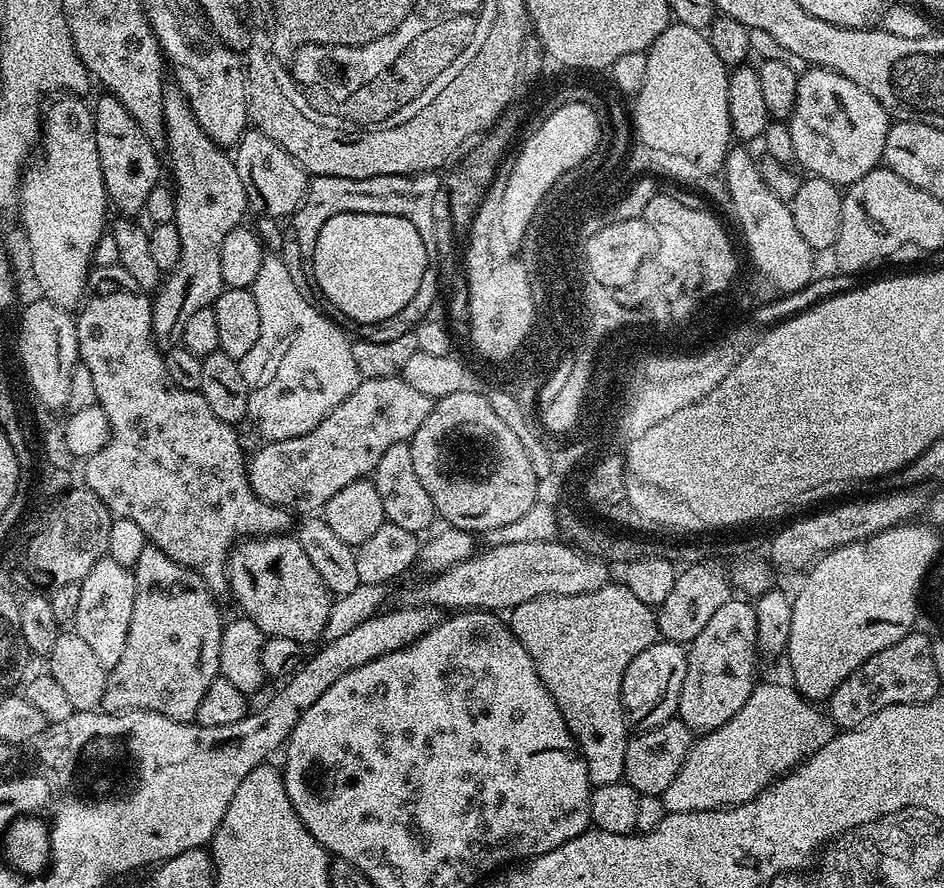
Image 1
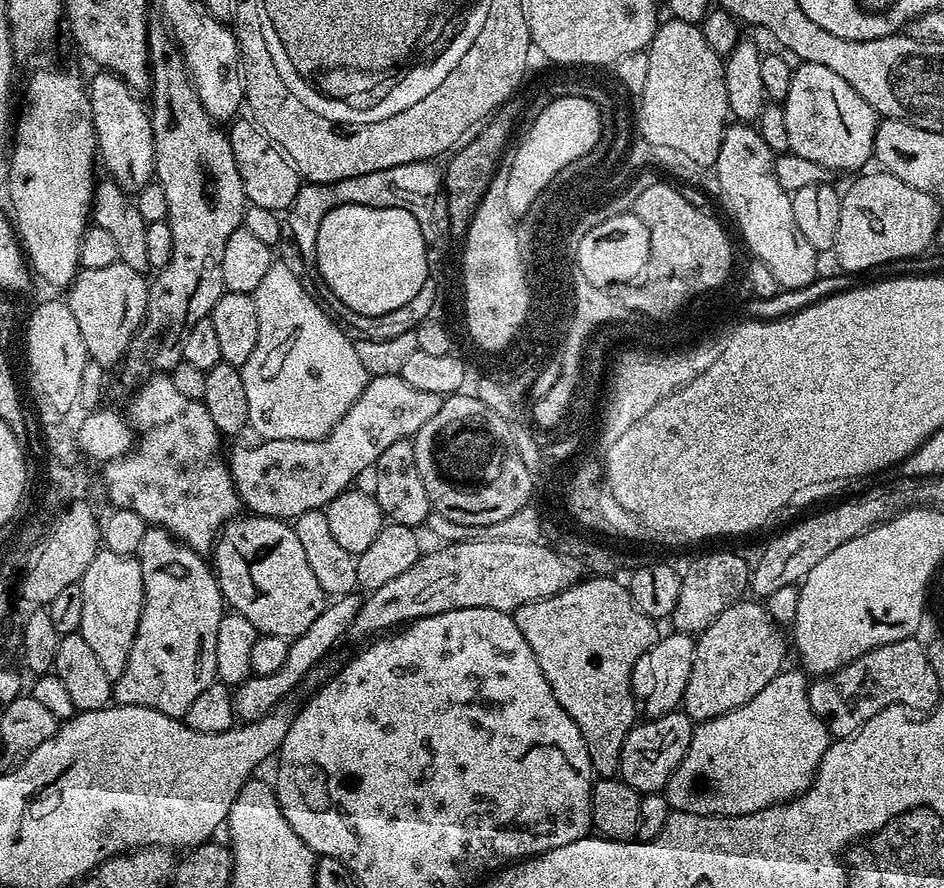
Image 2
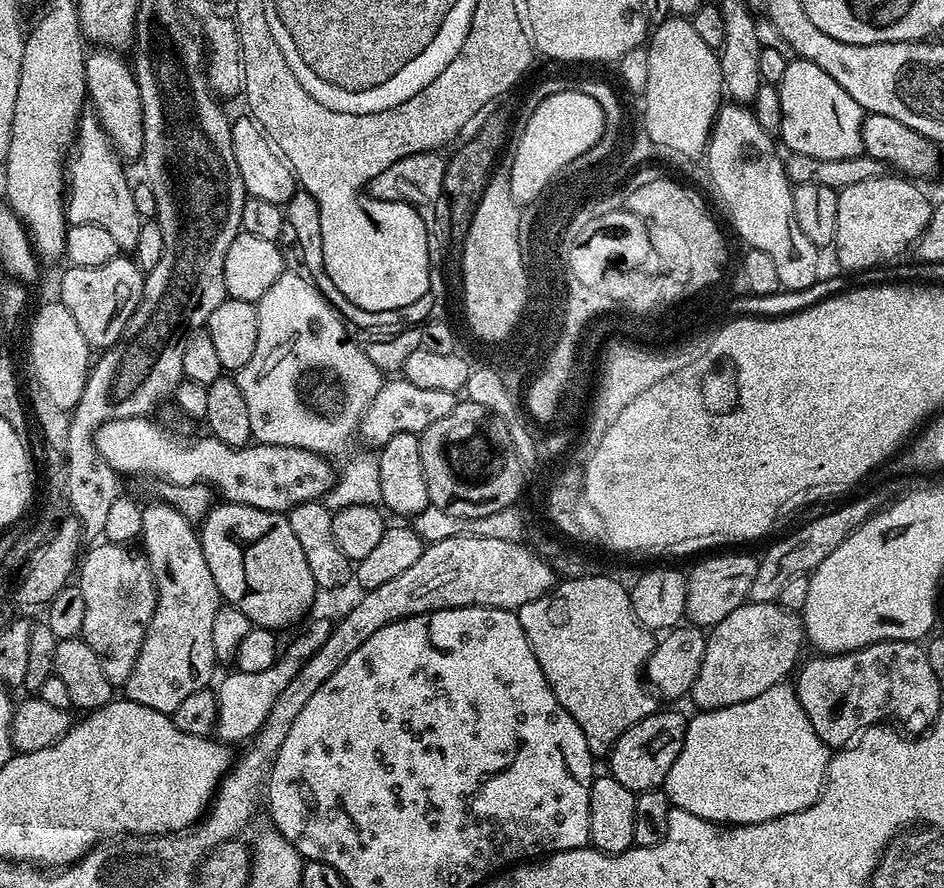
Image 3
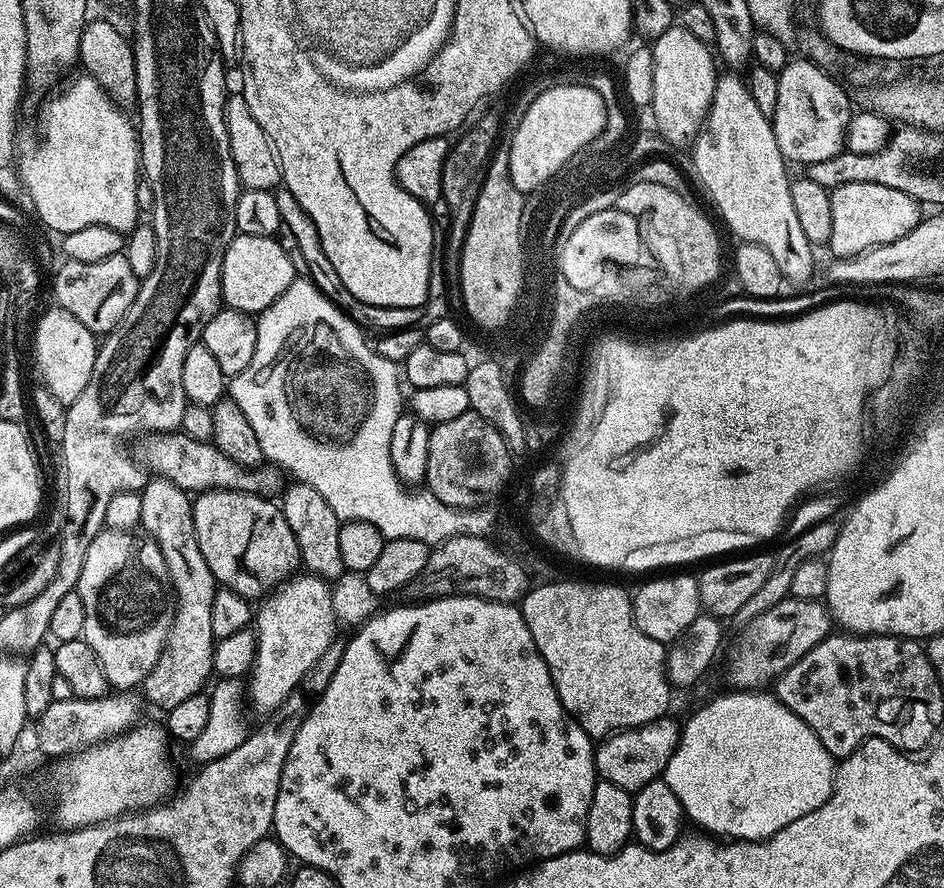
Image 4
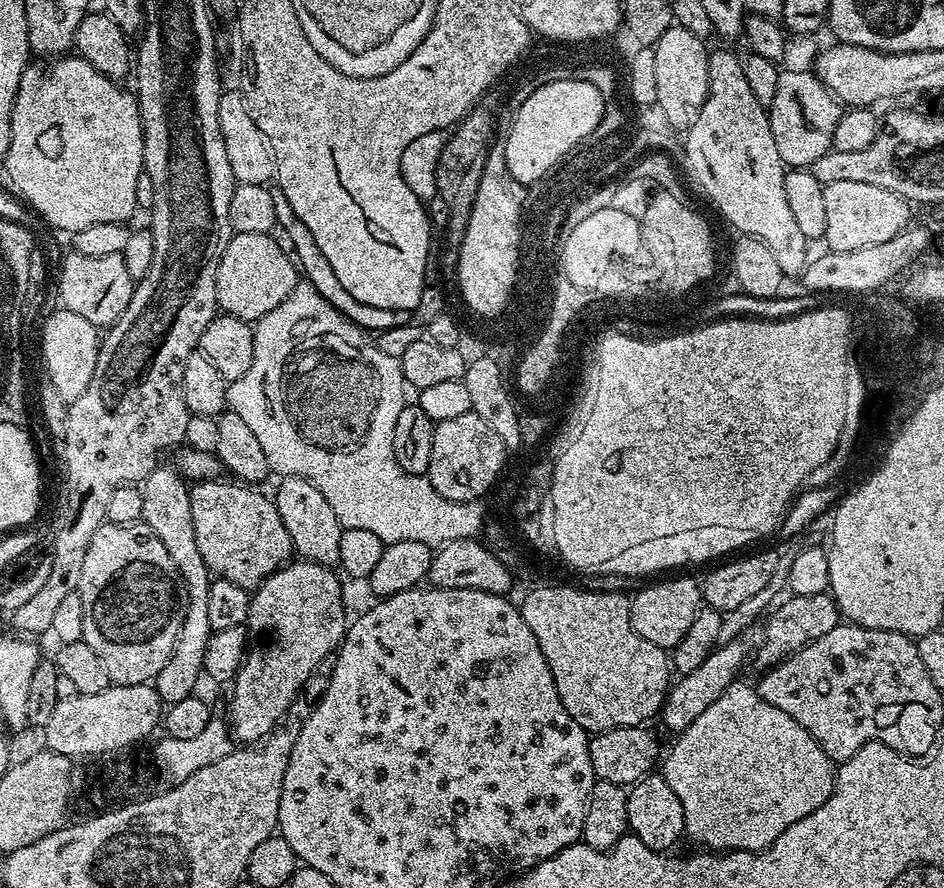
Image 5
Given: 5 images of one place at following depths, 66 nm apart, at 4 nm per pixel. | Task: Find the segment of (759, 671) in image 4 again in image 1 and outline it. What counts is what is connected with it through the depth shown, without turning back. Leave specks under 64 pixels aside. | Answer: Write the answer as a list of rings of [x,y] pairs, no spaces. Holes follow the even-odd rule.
[[[729,598],[702,626],[702,634],[687,645],[686,651],[686,678],[682,678],[682,694],[676,707],[678,719],[693,734],[713,732],[746,706],[758,683],[752,673],[752,652],[754,656],[757,651],[755,607],[747,599]]]

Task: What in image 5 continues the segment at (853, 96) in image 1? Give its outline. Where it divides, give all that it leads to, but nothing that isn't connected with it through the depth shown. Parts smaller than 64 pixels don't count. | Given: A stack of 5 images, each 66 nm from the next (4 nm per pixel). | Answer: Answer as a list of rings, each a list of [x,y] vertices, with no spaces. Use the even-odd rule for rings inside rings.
[[[781,71],[774,102],[767,109],[774,146],[778,146],[778,154],[789,169],[808,168],[832,148],[834,128],[840,121],[842,105],[817,78],[815,71]]]

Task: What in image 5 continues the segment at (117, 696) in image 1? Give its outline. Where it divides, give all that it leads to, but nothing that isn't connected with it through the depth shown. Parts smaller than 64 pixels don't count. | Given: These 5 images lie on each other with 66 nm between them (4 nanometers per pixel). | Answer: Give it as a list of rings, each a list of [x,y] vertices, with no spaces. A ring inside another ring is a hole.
[[[157,466],[145,478],[140,488],[142,494],[142,520],[148,529],[166,546],[166,554],[176,567],[182,592],[188,595],[188,605],[184,608],[184,621],[179,621],[174,632],[174,650],[162,670],[156,675],[154,687],[165,705],[182,702],[182,698],[193,695],[197,691],[196,683],[204,672],[204,655],[208,640],[213,634],[210,626],[210,614],[206,614],[206,598],[210,573],[206,562],[202,562],[202,554],[198,554],[198,542],[194,542],[194,518],[190,506],[189,481],[185,480],[175,467]]]

